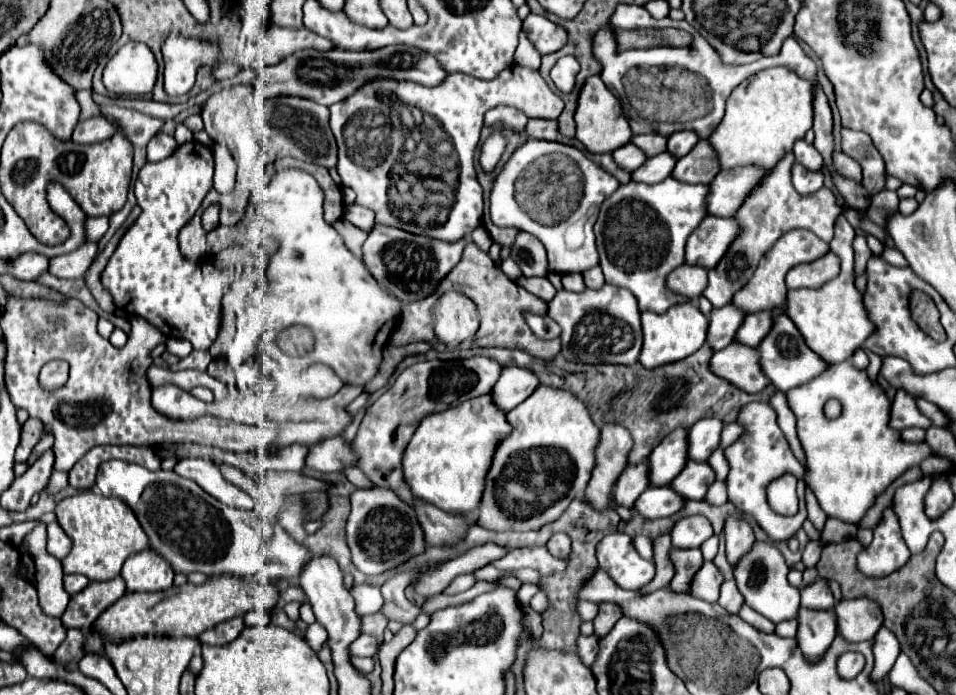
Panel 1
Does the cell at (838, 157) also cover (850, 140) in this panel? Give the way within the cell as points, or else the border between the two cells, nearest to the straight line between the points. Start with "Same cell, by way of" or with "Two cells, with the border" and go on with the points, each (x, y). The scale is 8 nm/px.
Two cells, with the border (839, 149), (845, 155), (855, 159), (861, 166), (863, 176), (861, 184)

